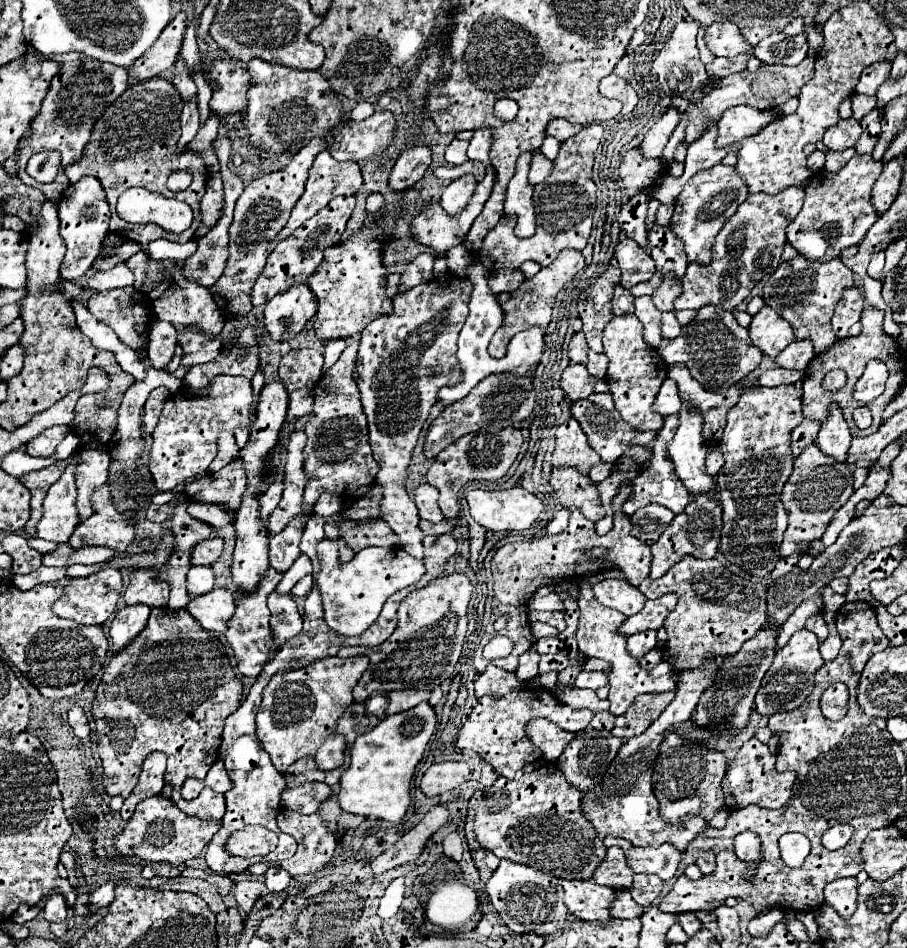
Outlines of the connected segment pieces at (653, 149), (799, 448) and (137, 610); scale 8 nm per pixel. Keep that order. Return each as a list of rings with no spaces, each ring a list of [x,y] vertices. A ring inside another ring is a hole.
[[[669,108],[653,126],[651,130],[645,134],[639,150],[643,156],[647,158],[659,158],[671,132],[675,130],[675,126],[679,124],[679,112],[675,108]]]
[[[805,418],[805,420],[795,428],[795,432],[791,432],[791,452],[801,454],[805,446],[809,446],[811,442],[815,442],[819,428],[821,428],[819,422],[811,422],[811,418]]]
[[[135,604],[135,606],[125,606],[115,614],[111,628],[109,628],[115,652],[123,650],[123,646],[127,646],[131,638],[137,638],[143,632],[149,620],[149,612],[151,612],[149,606]]]

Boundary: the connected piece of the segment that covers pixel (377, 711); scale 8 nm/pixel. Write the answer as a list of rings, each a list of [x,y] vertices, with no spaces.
[[[373,693],[373,696],[365,702],[365,708],[367,708],[369,714],[375,714],[377,718],[383,718],[383,716],[385,716],[385,710],[387,710],[388,707],[388,702],[389,700],[386,693]]]

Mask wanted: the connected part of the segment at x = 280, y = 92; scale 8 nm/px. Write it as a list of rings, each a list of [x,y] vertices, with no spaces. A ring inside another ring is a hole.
[[[253,58],[247,62],[247,72],[251,74],[251,82],[249,82],[249,92],[247,92],[249,106],[245,114],[245,122],[247,122],[245,126],[247,126],[253,148],[263,150],[267,156],[279,156],[285,152],[297,154],[303,146],[307,146],[307,142],[311,142],[311,138],[325,138],[331,128],[345,122],[343,102],[331,90],[331,84],[327,82],[327,78],[323,78],[323,74],[293,70],[279,64],[263,62],[259,58]]]

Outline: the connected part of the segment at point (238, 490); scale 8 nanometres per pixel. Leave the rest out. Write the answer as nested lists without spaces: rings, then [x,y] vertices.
[[[233,460],[219,472],[211,472],[205,476],[187,482],[183,492],[189,500],[197,502],[223,502],[225,508],[237,510],[241,504],[241,496],[245,492],[245,470],[239,460]]]

